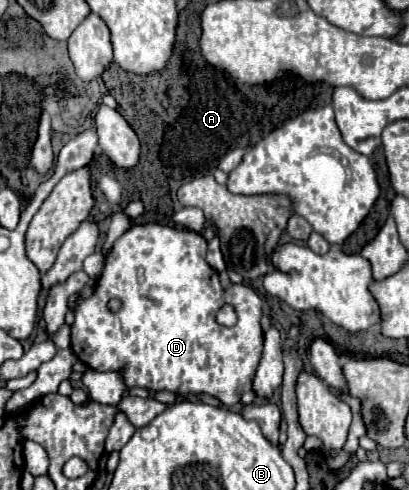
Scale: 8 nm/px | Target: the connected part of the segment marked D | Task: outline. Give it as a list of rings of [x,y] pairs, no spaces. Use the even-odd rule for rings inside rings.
[[[149,223],[149,225],[133,225],[129,231],[125,231],[113,245],[111,255],[107,255],[103,273],[97,279],[95,285],[95,293],[89,299],[81,299],[75,305],[75,323],[71,325],[71,351],[75,353],[75,357],[79,361],[83,361],[89,369],[93,371],[117,371],[121,373],[123,381],[127,387],[143,387],[147,391],[169,391],[175,395],[195,395],[195,393],[207,393],[213,397],[219,397],[223,401],[223,405],[233,407],[241,401],[241,395],[245,391],[249,391],[253,387],[253,377],[255,377],[255,369],[259,367],[259,357],[263,353],[263,329],[261,329],[261,299],[259,295],[245,285],[231,285],[229,289],[223,289],[219,283],[219,275],[215,269],[211,269],[205,261],[205,251],[207,251],[207,241],[203,239],[201,233],[195,231],[187,231],[187,229],[175,229],[169,225],[157,225],[157,223]],[[109,299],[121,299],[121,309],[117,313],[111,313],[107,309]],[[223,305],[231,305],[237,311],[237,323],[233,327],[223,327],[215,321],[217,311]]]

